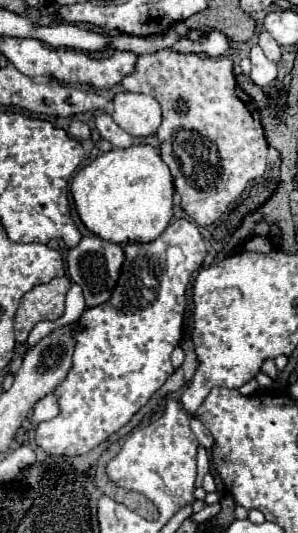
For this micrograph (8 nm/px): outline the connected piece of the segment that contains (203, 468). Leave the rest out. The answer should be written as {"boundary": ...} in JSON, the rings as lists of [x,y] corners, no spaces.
{"boundary":[[[200,445],[198,447],[198,477],[196,477],[196,487],[202,485],[202,479],[208,473],[208,469],[210,469],[210,459],[208,459],[206,449]]]}

